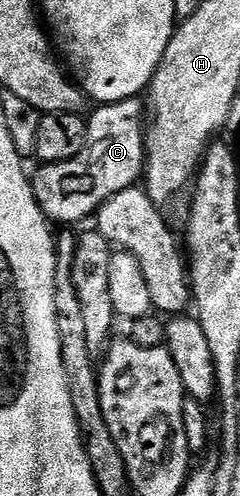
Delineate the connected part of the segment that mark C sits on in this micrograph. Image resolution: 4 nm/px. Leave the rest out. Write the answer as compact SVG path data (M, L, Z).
M141 99L121 100L119 104L103 104L91 111L86 125L86 145L76 158L59 164L42 164L38 173L33 173L32 183L34 197L40 206L40 210L47 220L58 226L74 226L81 220L86 220L95 215L99 208L104 206L116 194L120 194L126 188L133 188L143 179L144 165L146 163L146 132L144 121L148 112Z

